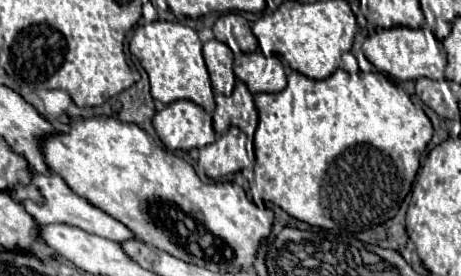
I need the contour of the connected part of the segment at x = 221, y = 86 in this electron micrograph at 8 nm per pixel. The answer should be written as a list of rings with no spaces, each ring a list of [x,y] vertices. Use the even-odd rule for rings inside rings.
[[[211,39],[203,45],[203,59],[211,75],[214,93],[230,96],[236,83],[231,49],[225,43]]]

